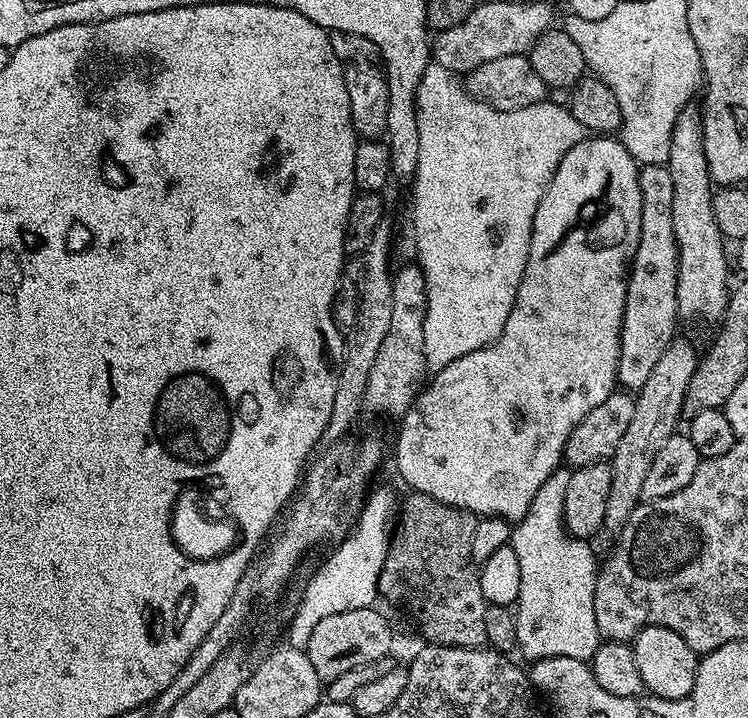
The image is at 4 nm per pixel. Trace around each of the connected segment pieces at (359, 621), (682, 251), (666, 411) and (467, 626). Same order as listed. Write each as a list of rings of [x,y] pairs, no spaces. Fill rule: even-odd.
[[[375,607],[362,610],[346,610],[342,614],[330,614],[330,618],[322,618],[318,626],[314,626],[314,634],[310,634],[310,642],[306,649],[310,658],[310,666],[314,666],[314,674],[318,674],[321,682],[339,678],[350,670],[358,670],[370,662],[378,662],[389,655],[392,648],[392,628],[382,613]]]
[[[689,106],[682,109],[670,134],[668,169],[674,182],[674,238],[678,250],[678,286],[676,311],[688,320],[716,320],[724,315],[730,295],[728,260],[724,257],[726,241],[714,218],[712,198],[714,185],[708,173],[704,153],[704,117],[701,109]]]
[[[673,339],[672,343],[666,346],[666,350],[662,350],[662,358],[658,358],[650,378],[646,378],[644,385],[635,393],[634,418],[610,459],[612,477],[610,498],[606,498],[604,528],[612,531],[612,534],[619,533],[636,505],[641,503],[642,485],[654,462],[654,454],[658,454],[666,438],[677,435],[679,428],[676,427],[679,426],[680,420],[682,424],[686,386],[690,386],[690,378],[696,369],[698,352],[680,339]]]
[[[409,491],[407,495],[398,504],[398,519],[390,536],[384,569],[378,578],[377,593],[383,599],[385,596],[390,603],[405,608],[428,644],[455,648],[481,647],[486,641],[486,601],[480,585],[478,564],[472,555],[472,537],[476,535],[478,517],[465,508],[438,502],[438,498],[430,498],[430,494]]]

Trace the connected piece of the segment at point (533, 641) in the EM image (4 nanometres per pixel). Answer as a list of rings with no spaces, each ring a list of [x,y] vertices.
[[[567,467],[556,469],[546,482],[542,482],[542,490],[534,494],[534,502],[530,502],[530,510],[521,520],[515,521],[512,529],[510,547],[518,554],[518,566],[522,569],[522,586],[518,590],[518,598],[514,605],[516,617],[516,639],[519,651],[529,656],[529,661],[535,662],[542,658],[578,658],[591,661],[596,648],[602,643],[598,630],[598,622],[594,618],[594,590],[596,589],[596,574],[598,560],[592,553],[592,544],[572,536],[564,528],[564,507],[566,506],[566,485],[569,484],[572,472]]]

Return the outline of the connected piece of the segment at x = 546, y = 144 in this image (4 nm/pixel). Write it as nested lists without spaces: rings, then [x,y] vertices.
[[[429,63],[422,74],[422,82],[416,91],[416,117],[418,118],[418,166],[412,188],[412,228],[416,231],[416,256],[420,269],[424,272],[426,282],[426,302],[428,309],[424,315],[424,357],[429,369],[439,370],[450,366],[454,358],[462,358],[479,348],[494,343],[506,326],[506,318],[510,318],[510,310],[514,306],[514,298],[518,294],[518,286],[522,282],[522,274],[526,270],[526,258],[530,250],[532,223],[538,210],[538,202],[542,202],[542,194],[550,186],[562,158],[579,140],[585,139],[584,127],[574,119],[567,107],[559,108],[556,104],[541,102],[534,106],[526,106],[522,110],[503,112],[494,110],[489,104],[483,104],[475,96],[464,91],[464,85],[457,73]]]

